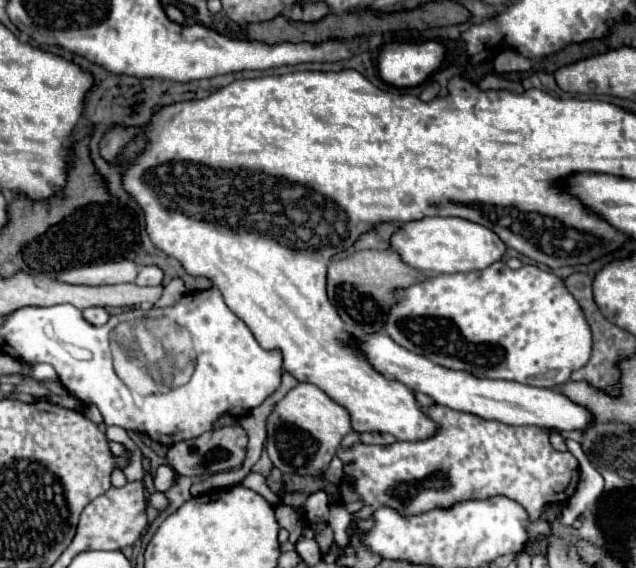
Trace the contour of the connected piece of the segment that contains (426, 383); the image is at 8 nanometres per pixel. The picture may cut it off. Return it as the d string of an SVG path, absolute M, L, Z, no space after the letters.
M373 333L361 337L367 359L371 365L383 373L387 379L395 379L409 387L411 391L421 391L429 395L435 403L445 405L455 411L471 413L487 421L499 421L507 425L535 425L535 427L549 427L555 431L587 431L593 423L591 411L587 411L583 405L573 403L567 399L567 395L555 391L555 389L541 389L531 387L515 381L493 381L493 379L477 379L465 371L451 371L445 367L439 367L437 363L431 363L423 355L415 355L413 351L407 351L405 347L399 347L389 335Z

